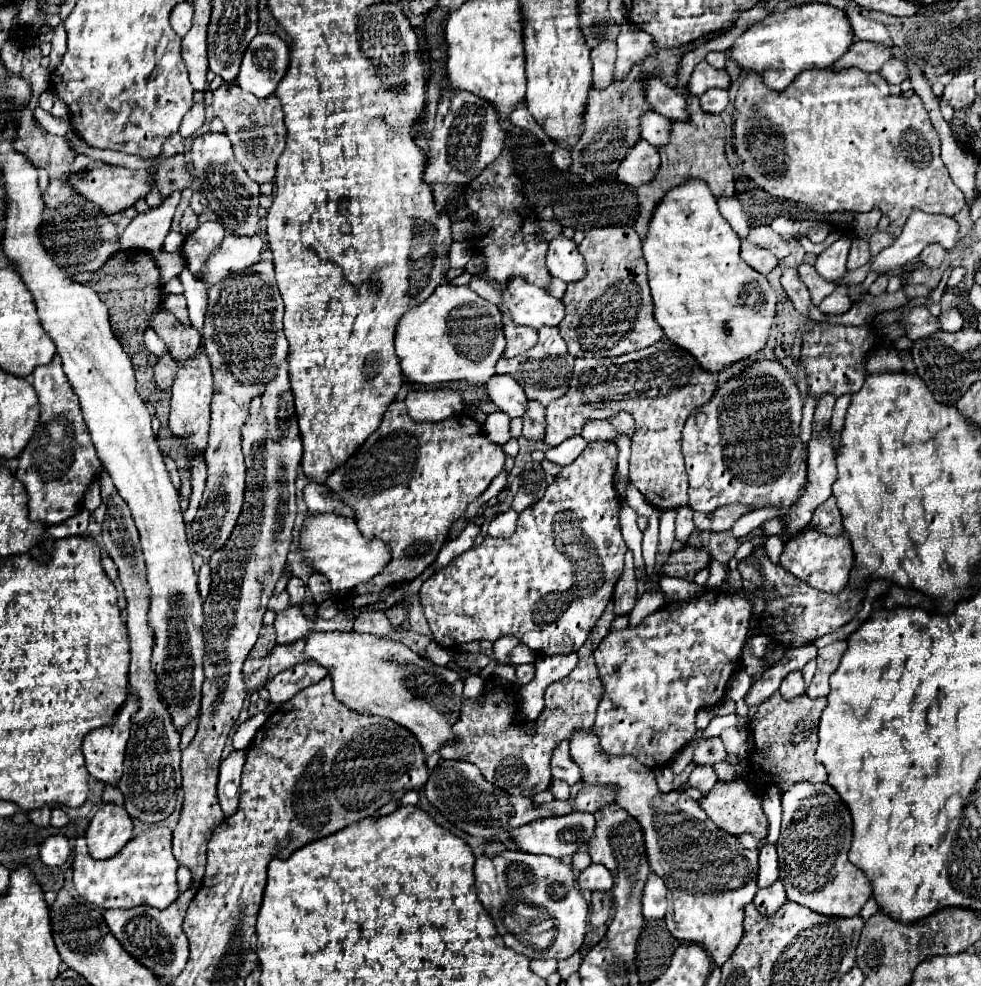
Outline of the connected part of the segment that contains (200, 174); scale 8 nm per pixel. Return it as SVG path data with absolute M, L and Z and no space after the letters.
M206 133L204 137L198 137L192 145L192 163L194 163L194 183L202 189L204 197L208 199L208 207L212 209L216 219L234 235L262 233L258 225L260 187L236 163L230 139L222 133Z

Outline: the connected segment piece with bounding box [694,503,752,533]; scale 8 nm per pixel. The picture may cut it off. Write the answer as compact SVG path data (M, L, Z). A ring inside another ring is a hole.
M736 503L736 505L726 505L726 507L720 507L716 509L714 513L694 513L694 525L702 531L702 529L708 529L708 531L728 531L732 529L734 521L740 519L742 515L750 513L752 509L748 505L742 505L742 503Z

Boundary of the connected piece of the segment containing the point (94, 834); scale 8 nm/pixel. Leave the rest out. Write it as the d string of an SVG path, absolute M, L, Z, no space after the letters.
M108 803L96 811L88 829L86 845L94 859L114 857L132 839L132 819L124 807Z

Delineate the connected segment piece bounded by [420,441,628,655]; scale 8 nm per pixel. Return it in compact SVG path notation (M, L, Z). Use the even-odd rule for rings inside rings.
M598 441L598 443L590 443L588 449L574 461L574 465L568 465L562 469L562 473L556 477L556 481L546 489L544 497L536 503L532 503L530 507L526 507L520 517L518 517L518 527L516 527L516 533L508 539L488 539L484 537L482 545L480 547L474 547L466 553L462 553L462 557L458 557L458 561L452 561L446 569L442 571L436 571L428 581L424 581L422 589L420 589L420 603L426 611L426 619L430 623L430 629L432 629L432 635L434 639L444 645L446 649L452 649L454 645L462 645L462 643L470 643L470 641L482 641L482 639L488 639L488 641L496 641L500 639L502 635L514 635L518 637L524 645L528 645L534 653L542 653L542 655L554 655L554 653L576 653L588 633L592 631L594 623L598 621L598 617L602 615L602 611L606 609L610 597L612 597L612 591L614 591L614 585L616 581L620 579L622 575L622 569L624 569L624 555L628 551L624 539L622 539L622 533L620 533L620 523L618 523L618 509L620 509L620 501L618 501L618 495L616 495L616 489L614 489L614 471L616 471L616 457L618 457L618 449L614 443L610 441ZM590 543L594 547L594 557L592 559L580 559L580 561L572 561L566 553L562 553L564 545L572 545L572 547L578 547L578 545L586 545Z

